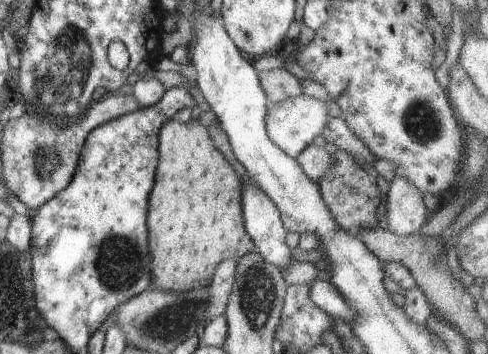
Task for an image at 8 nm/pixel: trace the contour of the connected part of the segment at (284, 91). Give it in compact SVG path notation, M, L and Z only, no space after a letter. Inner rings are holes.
M282 68L260 71L258 79L268 103L280 103L290 97L303 95L299 79Z

